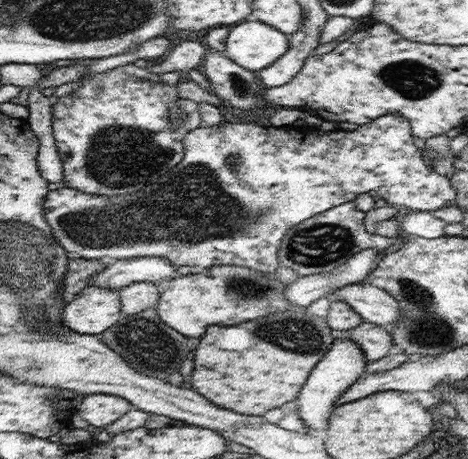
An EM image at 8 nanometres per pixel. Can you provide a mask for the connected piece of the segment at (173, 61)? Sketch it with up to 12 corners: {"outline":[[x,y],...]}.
{"outline":[[201,40],[184,41],[146,69],[155,74],[201,69]]}

